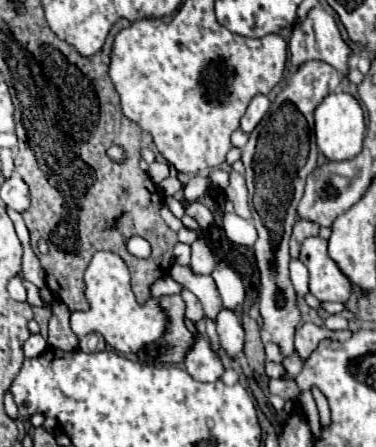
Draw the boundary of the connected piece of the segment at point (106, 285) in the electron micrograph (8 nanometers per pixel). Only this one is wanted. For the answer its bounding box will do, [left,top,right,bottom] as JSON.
[70,252,168,354]

